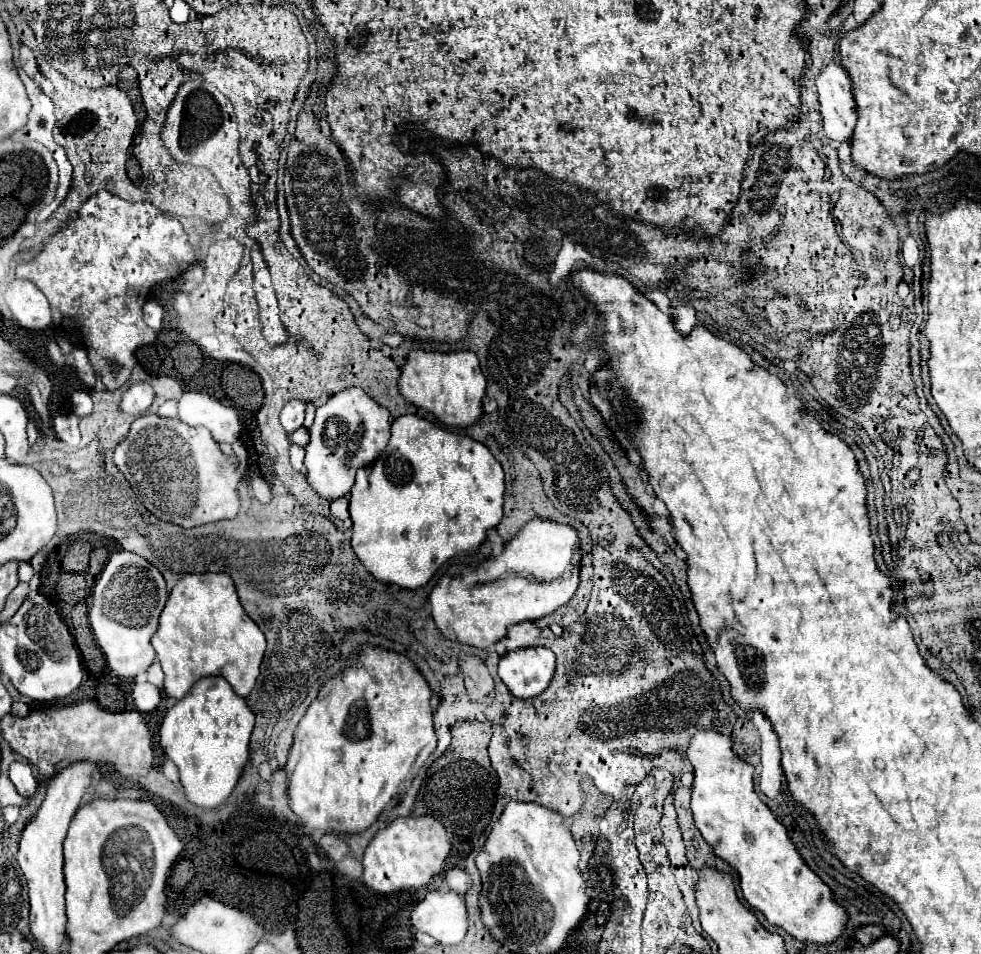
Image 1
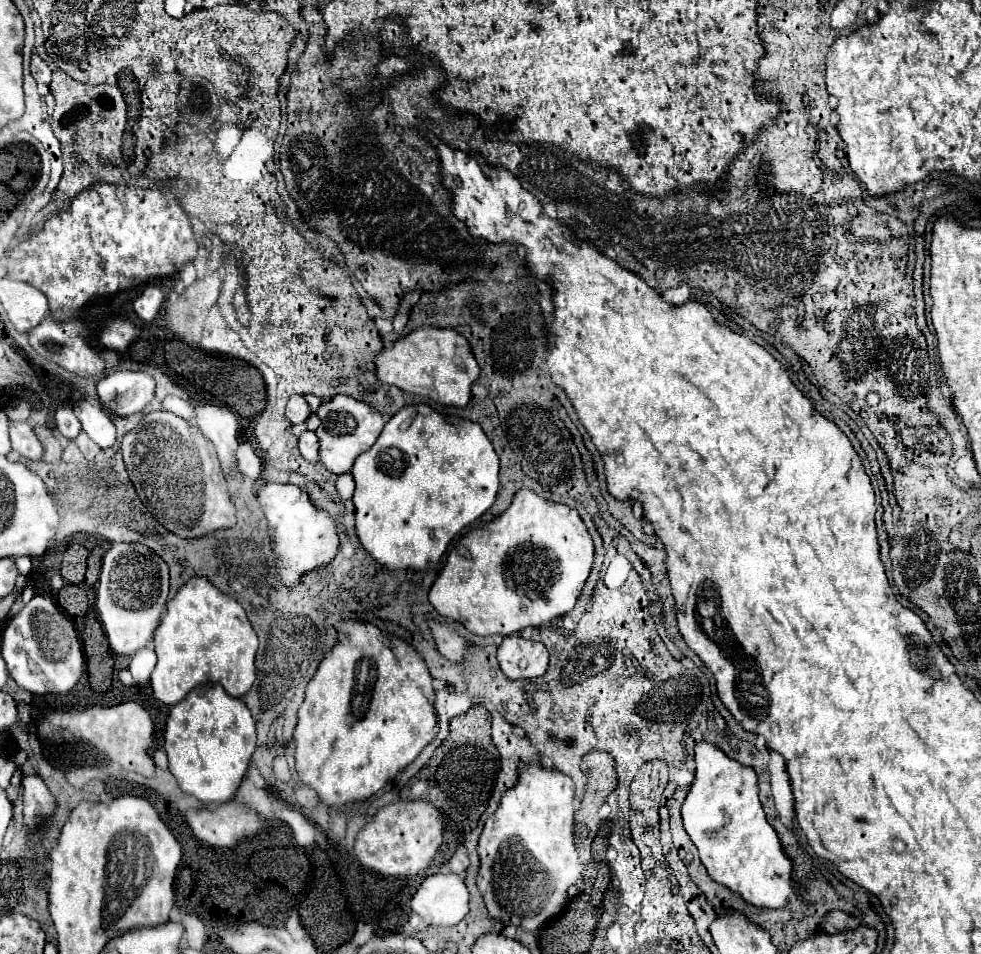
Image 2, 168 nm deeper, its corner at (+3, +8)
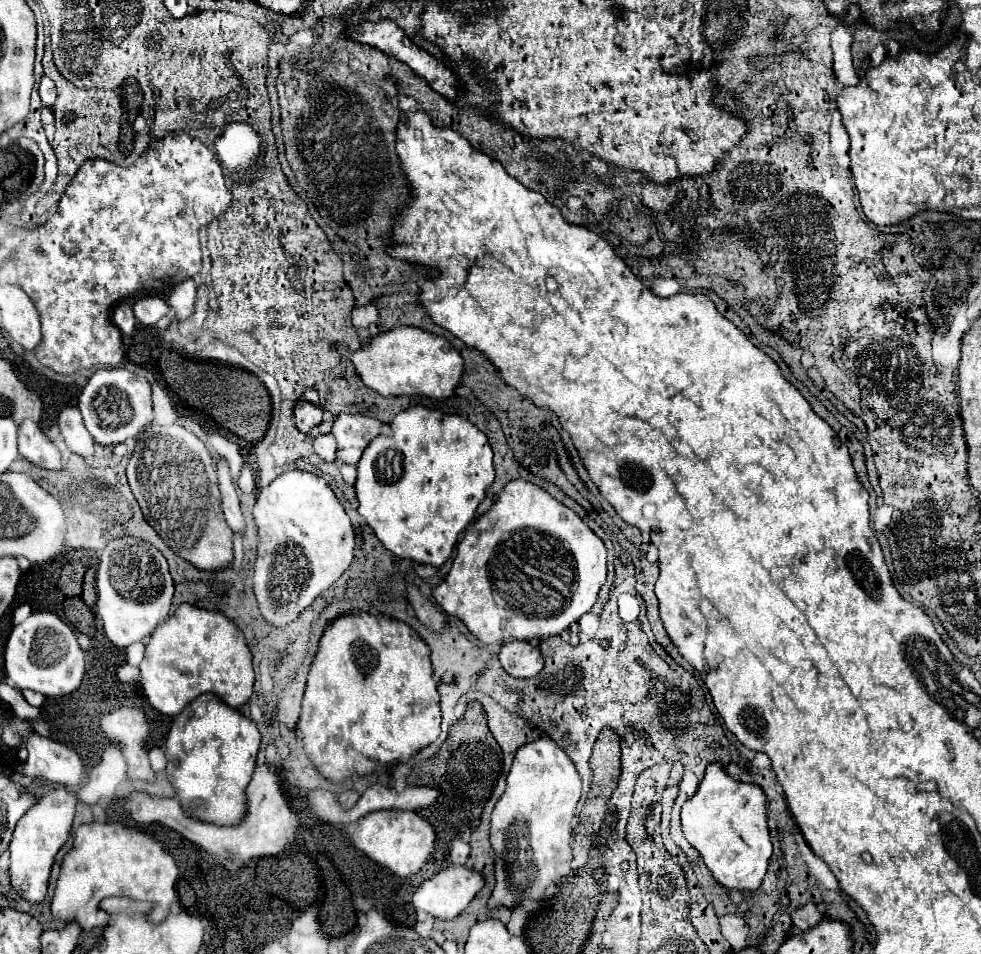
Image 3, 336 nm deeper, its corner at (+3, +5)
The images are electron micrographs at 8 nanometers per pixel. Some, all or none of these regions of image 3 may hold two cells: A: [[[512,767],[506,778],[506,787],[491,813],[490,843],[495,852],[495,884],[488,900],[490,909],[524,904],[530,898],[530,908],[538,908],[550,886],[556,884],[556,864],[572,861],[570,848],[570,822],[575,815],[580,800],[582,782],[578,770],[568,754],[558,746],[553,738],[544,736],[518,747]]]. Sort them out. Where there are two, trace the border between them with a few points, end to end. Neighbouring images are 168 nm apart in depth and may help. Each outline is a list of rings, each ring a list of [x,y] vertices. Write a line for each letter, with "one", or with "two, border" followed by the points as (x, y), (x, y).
A: one

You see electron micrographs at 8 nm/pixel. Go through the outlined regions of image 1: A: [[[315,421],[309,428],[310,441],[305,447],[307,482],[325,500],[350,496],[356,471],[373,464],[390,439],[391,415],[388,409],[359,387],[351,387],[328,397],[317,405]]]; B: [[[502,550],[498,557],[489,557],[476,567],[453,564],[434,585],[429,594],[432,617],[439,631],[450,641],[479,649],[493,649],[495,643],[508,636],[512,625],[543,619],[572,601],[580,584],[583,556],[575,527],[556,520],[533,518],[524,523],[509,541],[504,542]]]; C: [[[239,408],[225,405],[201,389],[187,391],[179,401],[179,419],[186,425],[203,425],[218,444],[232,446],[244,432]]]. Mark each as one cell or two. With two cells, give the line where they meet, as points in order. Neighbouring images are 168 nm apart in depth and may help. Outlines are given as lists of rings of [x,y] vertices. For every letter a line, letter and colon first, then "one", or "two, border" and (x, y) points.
A: one
B: one
C: one

